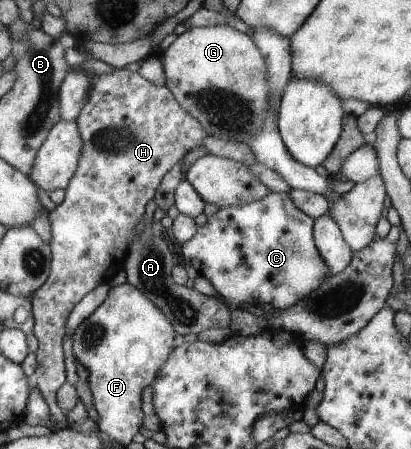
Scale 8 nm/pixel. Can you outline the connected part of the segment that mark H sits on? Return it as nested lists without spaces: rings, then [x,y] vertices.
[[[116,68],[109,75],[91,76],[91,82],[93,87],[88,102],[75,120],[84,143],[79,168],[65,188],[66,198],[49,213],[53,252],[51,274],[47,282],[30,297],[35,320],[33,333],[38,339],[38,367],[34,373],[34,385],[40,389],[49,406],[50,418],[45,427],[51,432],[69,425],[66,413],[57,405],[58,389],[67,382],[64,353],[67,319],[96,286],[108,283],[119,273],[119,268],[126,262],[129,246],[139,237],[135,230],[145,219],[146,205],[155,199],[164,175],[210,136],[198,119],[175,99],[174,93],[166,85],[152,84],[137,72],[133,73],[125,68]]]

